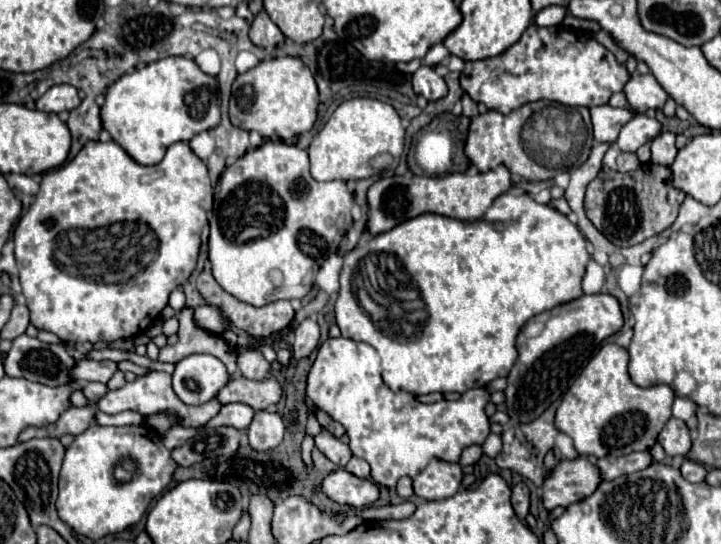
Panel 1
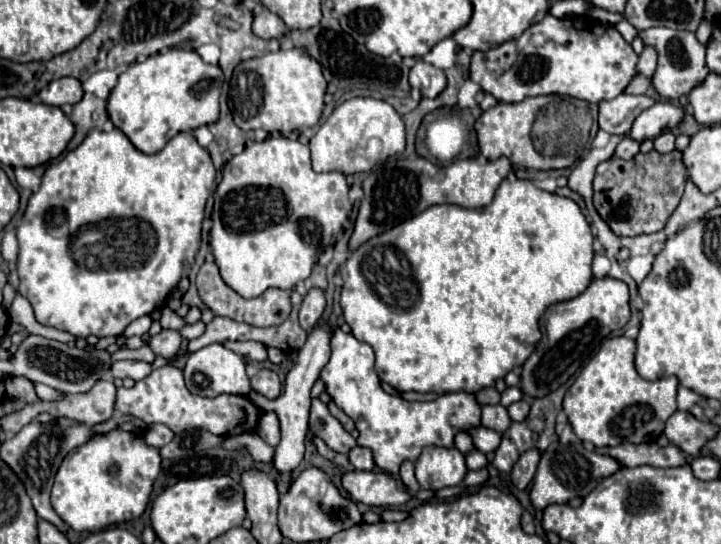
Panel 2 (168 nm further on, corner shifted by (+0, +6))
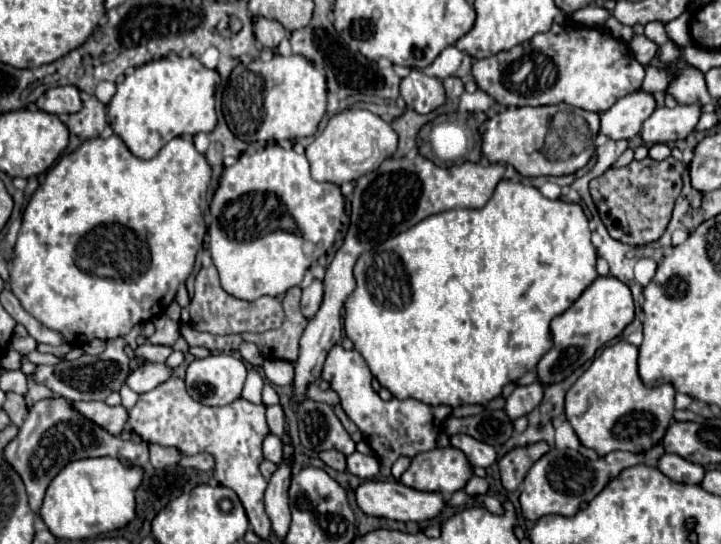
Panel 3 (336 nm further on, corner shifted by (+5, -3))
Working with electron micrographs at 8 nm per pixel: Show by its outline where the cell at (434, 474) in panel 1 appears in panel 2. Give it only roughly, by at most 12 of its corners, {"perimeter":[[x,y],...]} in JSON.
{"perimeter":[[425,446],[415,478],[425,490],[463,482],[457,448]]}

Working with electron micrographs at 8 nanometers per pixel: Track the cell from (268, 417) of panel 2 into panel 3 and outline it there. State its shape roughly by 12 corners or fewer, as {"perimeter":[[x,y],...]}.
{"perimeter":[[276,435],[264,439],[264,459],[280,463],[282,441]]}

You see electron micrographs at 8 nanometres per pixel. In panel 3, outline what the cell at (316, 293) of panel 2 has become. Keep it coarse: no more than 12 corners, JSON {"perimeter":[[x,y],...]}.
{"perimeter":[[322,281],[302,291],[302,313],[312,319],[322,305]]}

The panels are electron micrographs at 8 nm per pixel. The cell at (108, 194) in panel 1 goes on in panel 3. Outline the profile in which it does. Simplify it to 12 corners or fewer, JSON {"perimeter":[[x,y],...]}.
{"perimeter":[[118,135],[32,195],[10,287],[72,347],[162,315],[210,165]]}

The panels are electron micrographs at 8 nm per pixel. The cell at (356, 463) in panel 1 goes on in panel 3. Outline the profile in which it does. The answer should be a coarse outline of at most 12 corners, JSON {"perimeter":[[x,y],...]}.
{"perimeter":[[354,451],[348,471],[360,479],[372,479],[380,471],[374,455]]}

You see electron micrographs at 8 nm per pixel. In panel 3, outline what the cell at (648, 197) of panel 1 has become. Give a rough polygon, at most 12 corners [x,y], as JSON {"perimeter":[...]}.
{"perimeter":[[650,157],[590,181],[612,239],[664,233],[686,165]]}

